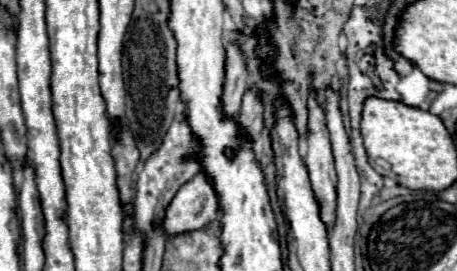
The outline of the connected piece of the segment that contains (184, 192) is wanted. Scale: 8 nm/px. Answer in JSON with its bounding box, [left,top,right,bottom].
[163,170,219,236]

